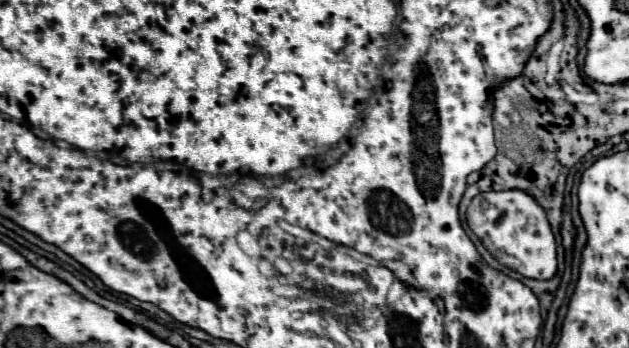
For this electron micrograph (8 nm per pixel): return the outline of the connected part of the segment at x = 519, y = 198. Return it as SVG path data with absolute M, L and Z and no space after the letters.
M517 189L481 193L471 201L467 209L467 223L471 231L481 239L485 249L507 268L531 279L551 279L555 275L555 237L551 233L545 211L527 193Z

